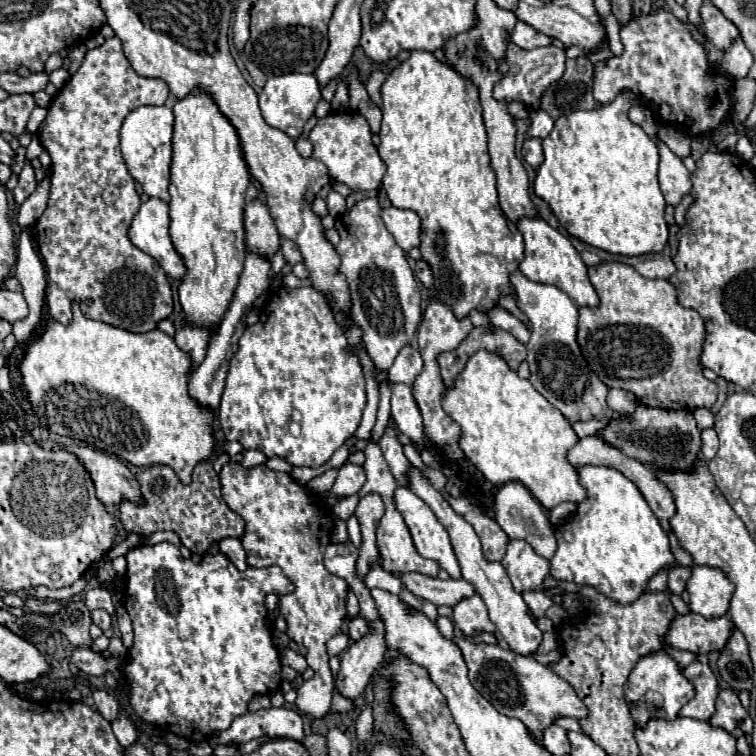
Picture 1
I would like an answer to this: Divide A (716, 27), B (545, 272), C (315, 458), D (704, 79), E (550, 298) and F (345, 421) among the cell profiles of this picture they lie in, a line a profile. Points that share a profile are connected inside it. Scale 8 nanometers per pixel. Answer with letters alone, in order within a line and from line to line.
A
B
C F
D
E

